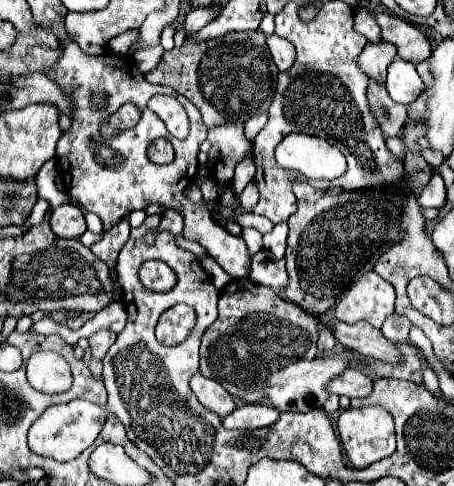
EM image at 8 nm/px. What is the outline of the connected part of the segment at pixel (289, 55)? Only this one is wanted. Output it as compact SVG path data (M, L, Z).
M269 35L267 45L269 45L269 51L279 71L287 71L293 65L293 57L295 57L293 45L287 39L281 39L279 35Z

